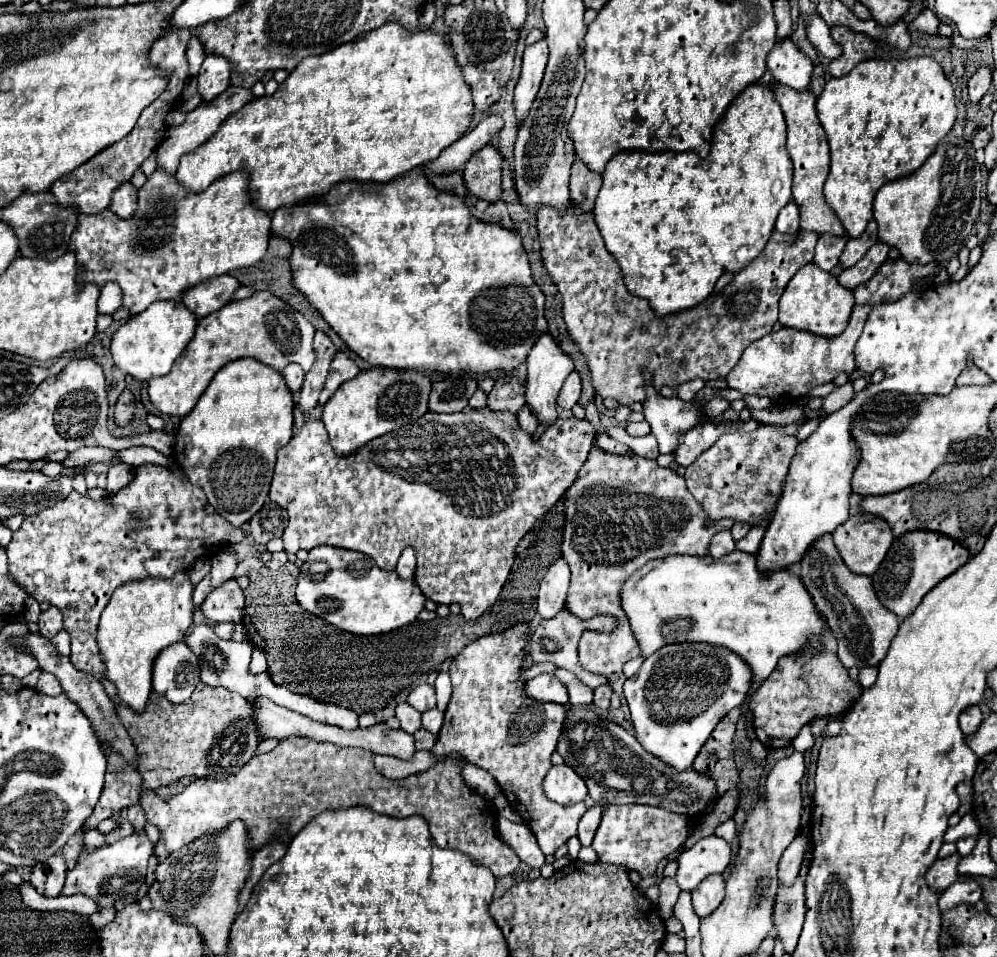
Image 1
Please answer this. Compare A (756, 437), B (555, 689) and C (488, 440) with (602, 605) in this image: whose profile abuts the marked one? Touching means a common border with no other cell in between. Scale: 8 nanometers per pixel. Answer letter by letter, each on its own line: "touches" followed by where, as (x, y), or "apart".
A: touches (702, 505)
B: apart
C: touches (579, 470)

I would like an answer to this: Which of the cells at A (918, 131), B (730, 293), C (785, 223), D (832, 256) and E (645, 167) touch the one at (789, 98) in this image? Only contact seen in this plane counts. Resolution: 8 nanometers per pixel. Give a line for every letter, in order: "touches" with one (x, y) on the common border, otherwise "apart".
A: touches (829, 167)
B: touches (810, 230)
C: touches (798, 212)
D: touches (832, 234)
E: touches (786, 140)

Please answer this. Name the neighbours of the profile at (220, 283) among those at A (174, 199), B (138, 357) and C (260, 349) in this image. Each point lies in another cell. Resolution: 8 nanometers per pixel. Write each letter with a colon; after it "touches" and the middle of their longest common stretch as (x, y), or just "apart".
A: touches (201, 281)
B: touches (189, 309)
C: touches (215, 311)

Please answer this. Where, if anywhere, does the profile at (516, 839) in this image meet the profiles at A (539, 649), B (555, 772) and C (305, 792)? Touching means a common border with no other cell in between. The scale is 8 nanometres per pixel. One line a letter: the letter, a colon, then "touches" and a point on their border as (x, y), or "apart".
A: apart
B: apart
C: touches (507, 843)

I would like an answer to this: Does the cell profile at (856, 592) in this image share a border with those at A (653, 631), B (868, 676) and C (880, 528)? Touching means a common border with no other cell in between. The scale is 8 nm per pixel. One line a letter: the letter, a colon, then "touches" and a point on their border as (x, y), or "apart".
A: touches (812, 600)
B: touches (868, 665)
C: touches (843, 560)

